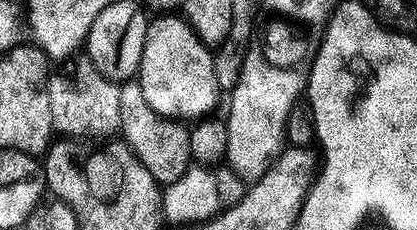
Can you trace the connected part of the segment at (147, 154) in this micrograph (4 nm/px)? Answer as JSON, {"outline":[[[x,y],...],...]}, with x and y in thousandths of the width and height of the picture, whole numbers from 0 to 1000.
{"outline":[[[305,352],[283,383],[288,404],[288,574],[290,617],[309,639],[312,657],[355,752],[384,804],[400,804],[432,783],[446,743],[460,726],[460,687],[453,648],[453,587],[448,539],[424,517],[405,517],[374,474],[355,457],[345,426],[345,396],[329,352]]]}

